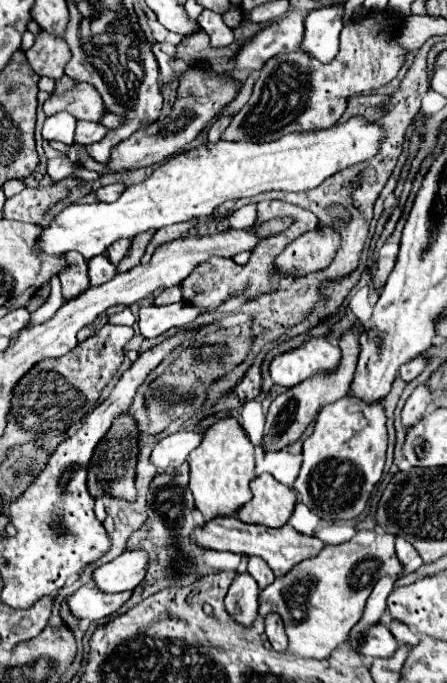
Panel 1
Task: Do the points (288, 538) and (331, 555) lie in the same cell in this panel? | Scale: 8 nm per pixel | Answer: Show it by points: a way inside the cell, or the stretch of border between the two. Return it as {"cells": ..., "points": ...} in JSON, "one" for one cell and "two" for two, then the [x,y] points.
{"cells":"two","points":[[277,577],[285,576],[298,562],[303,562],[308,558],[317,556],[325,546]]}

